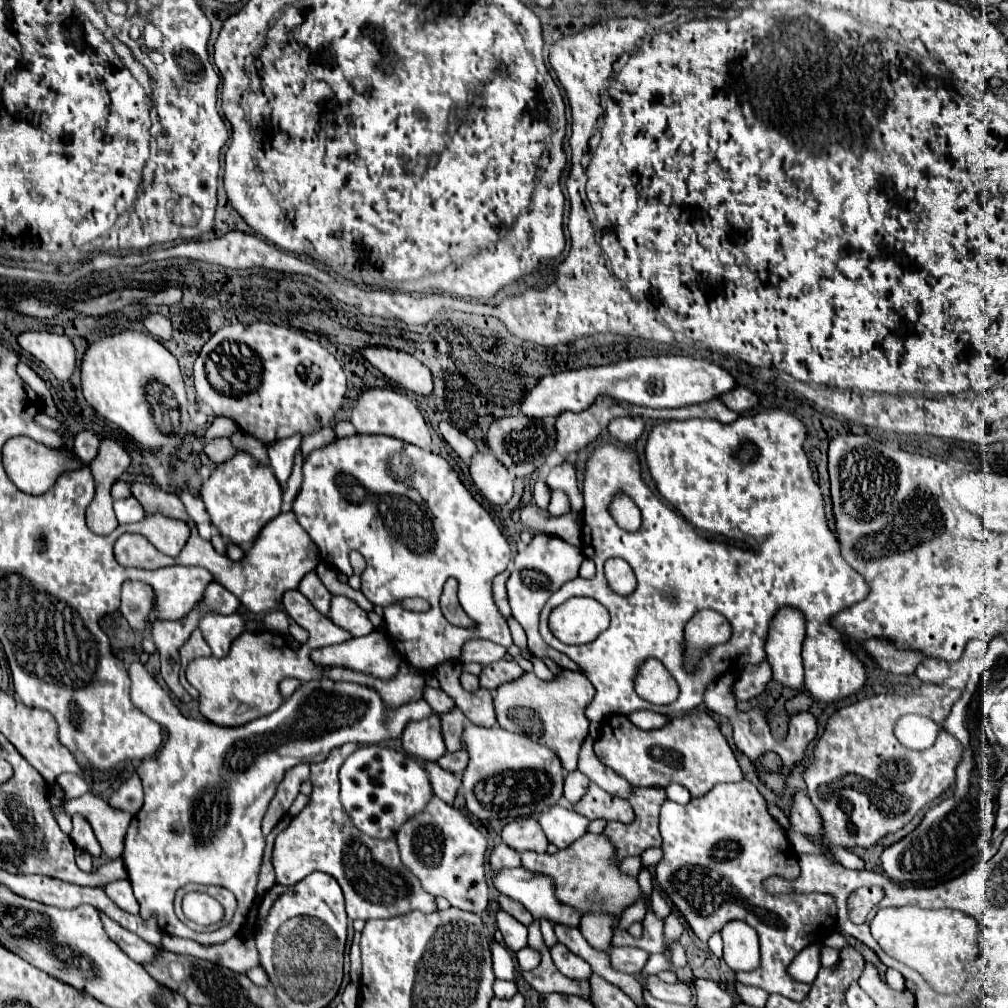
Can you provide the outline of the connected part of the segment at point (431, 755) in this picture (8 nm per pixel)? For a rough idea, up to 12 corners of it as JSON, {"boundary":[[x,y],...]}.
{"boundary":[[438,715],[410,723],[402,747],[422,763],[446,753]]}

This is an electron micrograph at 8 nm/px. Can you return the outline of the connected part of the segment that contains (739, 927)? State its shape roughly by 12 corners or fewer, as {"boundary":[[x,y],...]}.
{"boundary":[[732,921],[720,935],[732,971],[760,967],[758,935]]}

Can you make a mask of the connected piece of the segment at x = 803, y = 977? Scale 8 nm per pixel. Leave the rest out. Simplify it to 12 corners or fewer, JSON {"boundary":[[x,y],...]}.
{"boundary":[[818,945],[802,949],[788,975],[812,983],[820,969]]}

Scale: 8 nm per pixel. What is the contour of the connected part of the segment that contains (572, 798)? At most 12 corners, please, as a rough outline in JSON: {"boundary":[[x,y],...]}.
{"boundary":[[578,769],[564,779],[566,801],[576,803],[590,779]]}

